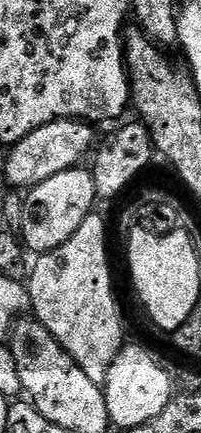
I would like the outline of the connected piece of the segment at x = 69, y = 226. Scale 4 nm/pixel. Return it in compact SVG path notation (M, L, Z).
M87 169L57 173L57 177L49 177L49 181L30 188L23 200L21 221L21 238L26 250L31 253L52 251L69 241L69 237L77 233L85 217L96 210L95 203L97 204L95 182Z

